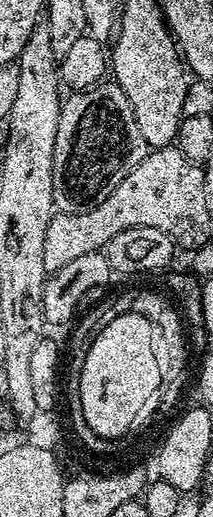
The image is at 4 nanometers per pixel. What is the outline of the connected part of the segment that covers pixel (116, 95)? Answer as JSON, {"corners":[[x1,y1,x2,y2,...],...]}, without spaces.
{"corners":[[107,80,87,90,76,90,62,99,57,120,57,140,53,152,53,200,55,209,61,214,80,214,89,212,141,164,141,160,149,153,145,136,141,136,141,128,137,128,137,120,133,120,133,108,129,108,129,100,125,100,125,92]]}

